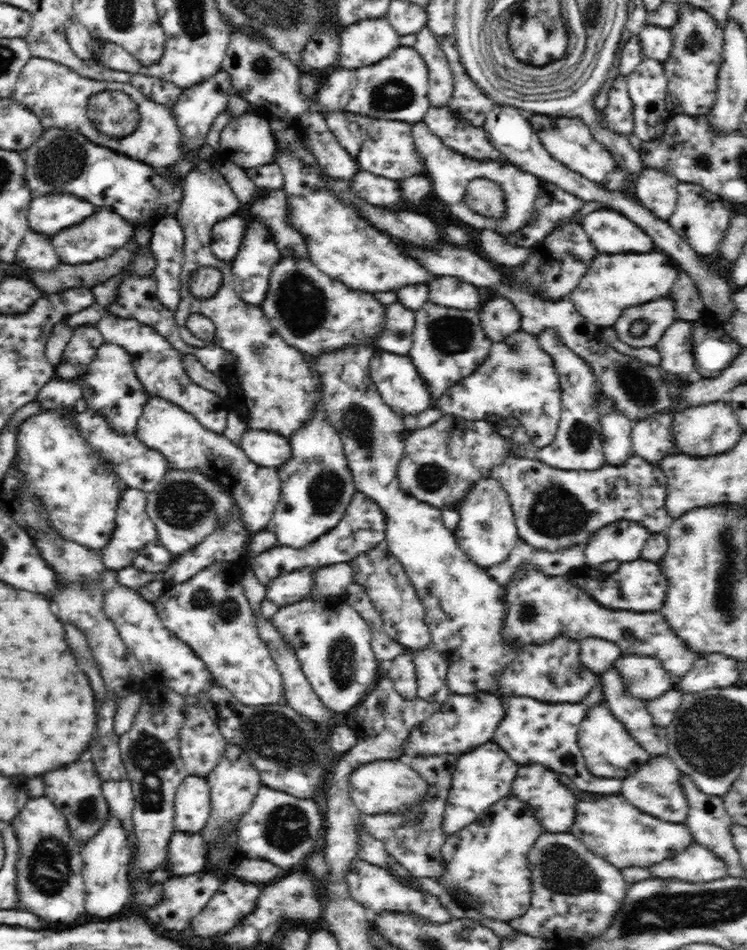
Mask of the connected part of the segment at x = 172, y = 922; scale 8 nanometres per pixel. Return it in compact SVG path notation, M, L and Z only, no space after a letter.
M207 866L200 872L182 876L177 875L162 882L161 891L159 892L160 898L156 900L154 906L138 908L138 910L140 910L150 922L160 924L162 928L180 932L191 926L191 922L200 915L200 911L204 910L206 903L217 890L220 890L220 880L214 876L214 870L208 869Z

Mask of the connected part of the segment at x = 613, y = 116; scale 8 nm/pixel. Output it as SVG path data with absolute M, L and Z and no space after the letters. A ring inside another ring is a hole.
M619 75L608 96L608 105L600 110L603 124L608 130L630 136L633 133L632 100L629 98L627 78Z

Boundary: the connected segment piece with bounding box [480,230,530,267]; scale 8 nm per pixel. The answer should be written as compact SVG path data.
M492 230L480 232L480 249L484 250L492 260L511 267L520 266L530 252L530 248L512 246L504 236Z

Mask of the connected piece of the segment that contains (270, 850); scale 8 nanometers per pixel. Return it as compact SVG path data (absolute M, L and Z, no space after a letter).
M262 786L235 828L237 853L271 862L283 870L294 868L296 864L302 864L307 854L312 854L314 840L324 832L322 828L325 823L313 799L296 798Z

